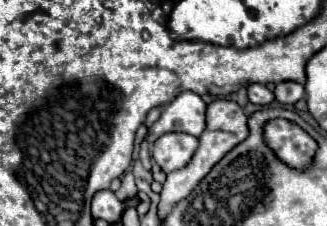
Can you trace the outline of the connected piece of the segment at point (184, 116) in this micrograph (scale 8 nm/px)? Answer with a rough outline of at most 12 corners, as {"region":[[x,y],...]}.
{"region":[[181,92],[149,128],[153,144],[167,132],[199,136],[207,104],[195,92]]}

